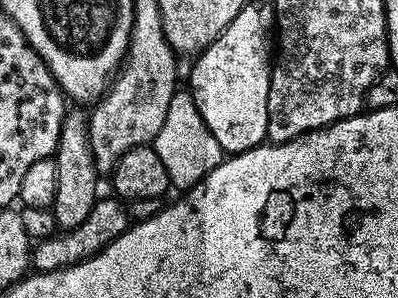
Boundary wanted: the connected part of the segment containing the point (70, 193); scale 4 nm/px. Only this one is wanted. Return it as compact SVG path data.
M66 109L65 116L61 119L61 131L57 141L55 157L59 185L55 188L55 200L51 209L61 230L70 230L83 224L83 220L90 214L91 208L97 203L99 197L99 191L97 191L99 171L89 147L89 119L86 111L81 110L84 109Z

